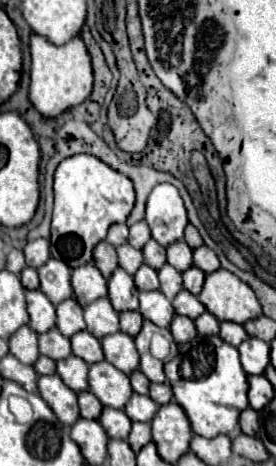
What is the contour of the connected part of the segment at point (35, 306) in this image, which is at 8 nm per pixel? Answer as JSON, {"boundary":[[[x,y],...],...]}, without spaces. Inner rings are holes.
{"boundary":[[[28,290],[26,292],[26,306],[30,314],[30,328],[38,334],[48,332],[56,326],[56,310],[54,304],[40,292],[40,290]]]}

